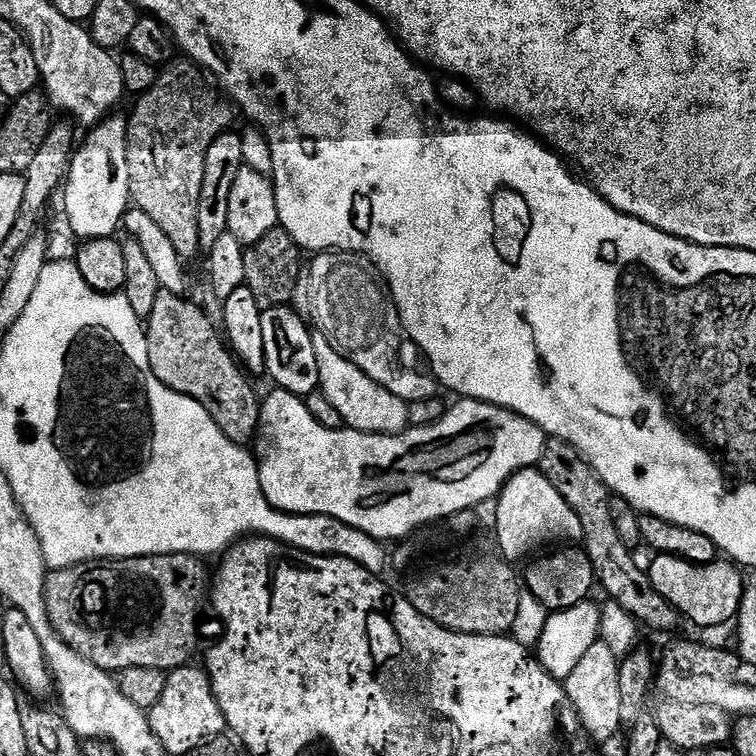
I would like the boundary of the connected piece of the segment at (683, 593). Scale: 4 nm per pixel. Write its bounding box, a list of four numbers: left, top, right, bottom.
[646,554,746,628]

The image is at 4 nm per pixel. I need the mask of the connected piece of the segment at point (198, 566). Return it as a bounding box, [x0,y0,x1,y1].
[46,552,210,674]

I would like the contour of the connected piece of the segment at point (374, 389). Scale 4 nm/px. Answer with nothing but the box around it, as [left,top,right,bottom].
[313,334,409,434]

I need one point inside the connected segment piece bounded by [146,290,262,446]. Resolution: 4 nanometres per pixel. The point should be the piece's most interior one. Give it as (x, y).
(188, 353)

